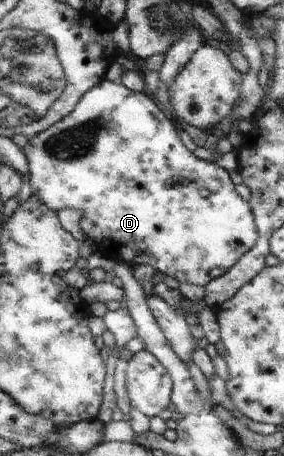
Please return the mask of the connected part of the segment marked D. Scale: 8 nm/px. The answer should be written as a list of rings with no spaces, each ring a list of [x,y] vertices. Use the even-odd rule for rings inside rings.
[[[104,78],[98,86],[83,96],[72,114],[60,122],[54,123],[48,130],[29,138],[23,151],[26,153],[31,168],[32,195],[36,195],[54,212],[66,210],[66,208],[76,208],[76,210],[82,211],[83,216],[79,226],[95,242],[95,245],[97,244],[98,252],[101,255],[111,257],[116,262],[129,263],[133,267],[149,264],[156,272],[173,277],[180,283],[186,282],[206,288],[208,283],[224,276],[231,268],[234,268],[239,260],[256,246],[256,243],[259,242],[260,233],[256,224],[255,212],[252,210],[251,204],[238,194],[236,184],[230,178],[230,172],[215,162],[206,162],[190,152],[182,144],[178,131],[179,127],[173,117],[168,116],[165,108],[151,94],[134,92],[127,86]]]

